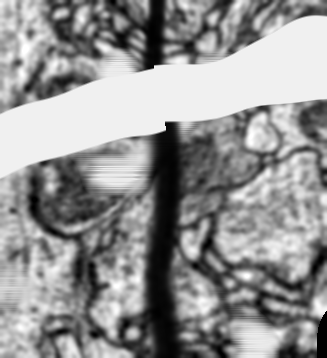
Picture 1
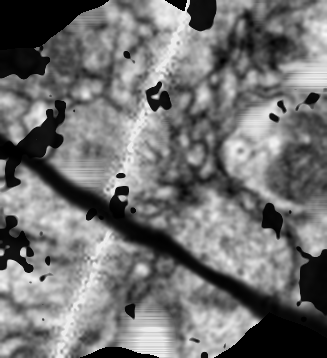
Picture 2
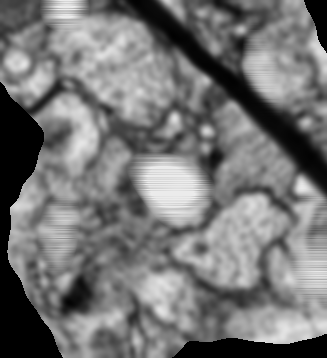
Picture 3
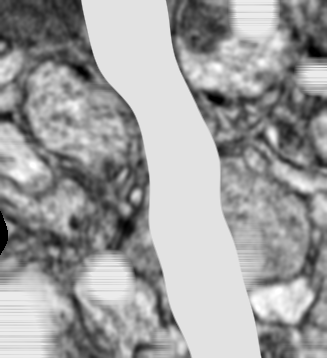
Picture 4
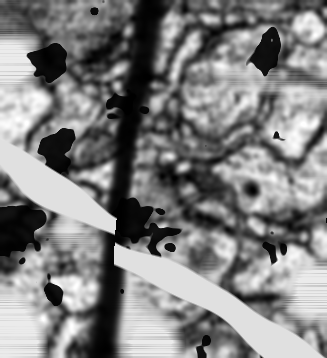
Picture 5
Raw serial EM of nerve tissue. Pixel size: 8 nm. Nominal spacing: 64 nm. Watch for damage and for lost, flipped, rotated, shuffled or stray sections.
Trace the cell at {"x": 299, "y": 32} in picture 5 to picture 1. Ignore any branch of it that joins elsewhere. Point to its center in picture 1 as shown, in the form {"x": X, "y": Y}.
{"x": 70, "y": 354}

